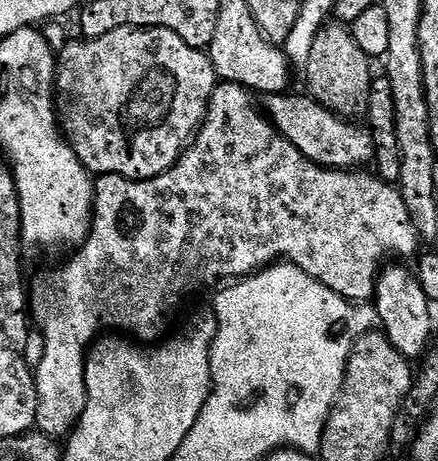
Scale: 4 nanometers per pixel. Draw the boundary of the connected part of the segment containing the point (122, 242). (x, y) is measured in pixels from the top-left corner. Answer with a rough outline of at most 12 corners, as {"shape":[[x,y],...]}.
{"shape":[[216,84],[174,167],[94,178],[29,301],[35,429],[108,331],[162,342],[284,259],[346,301],[420,252],[392,182],[324,169]]}

